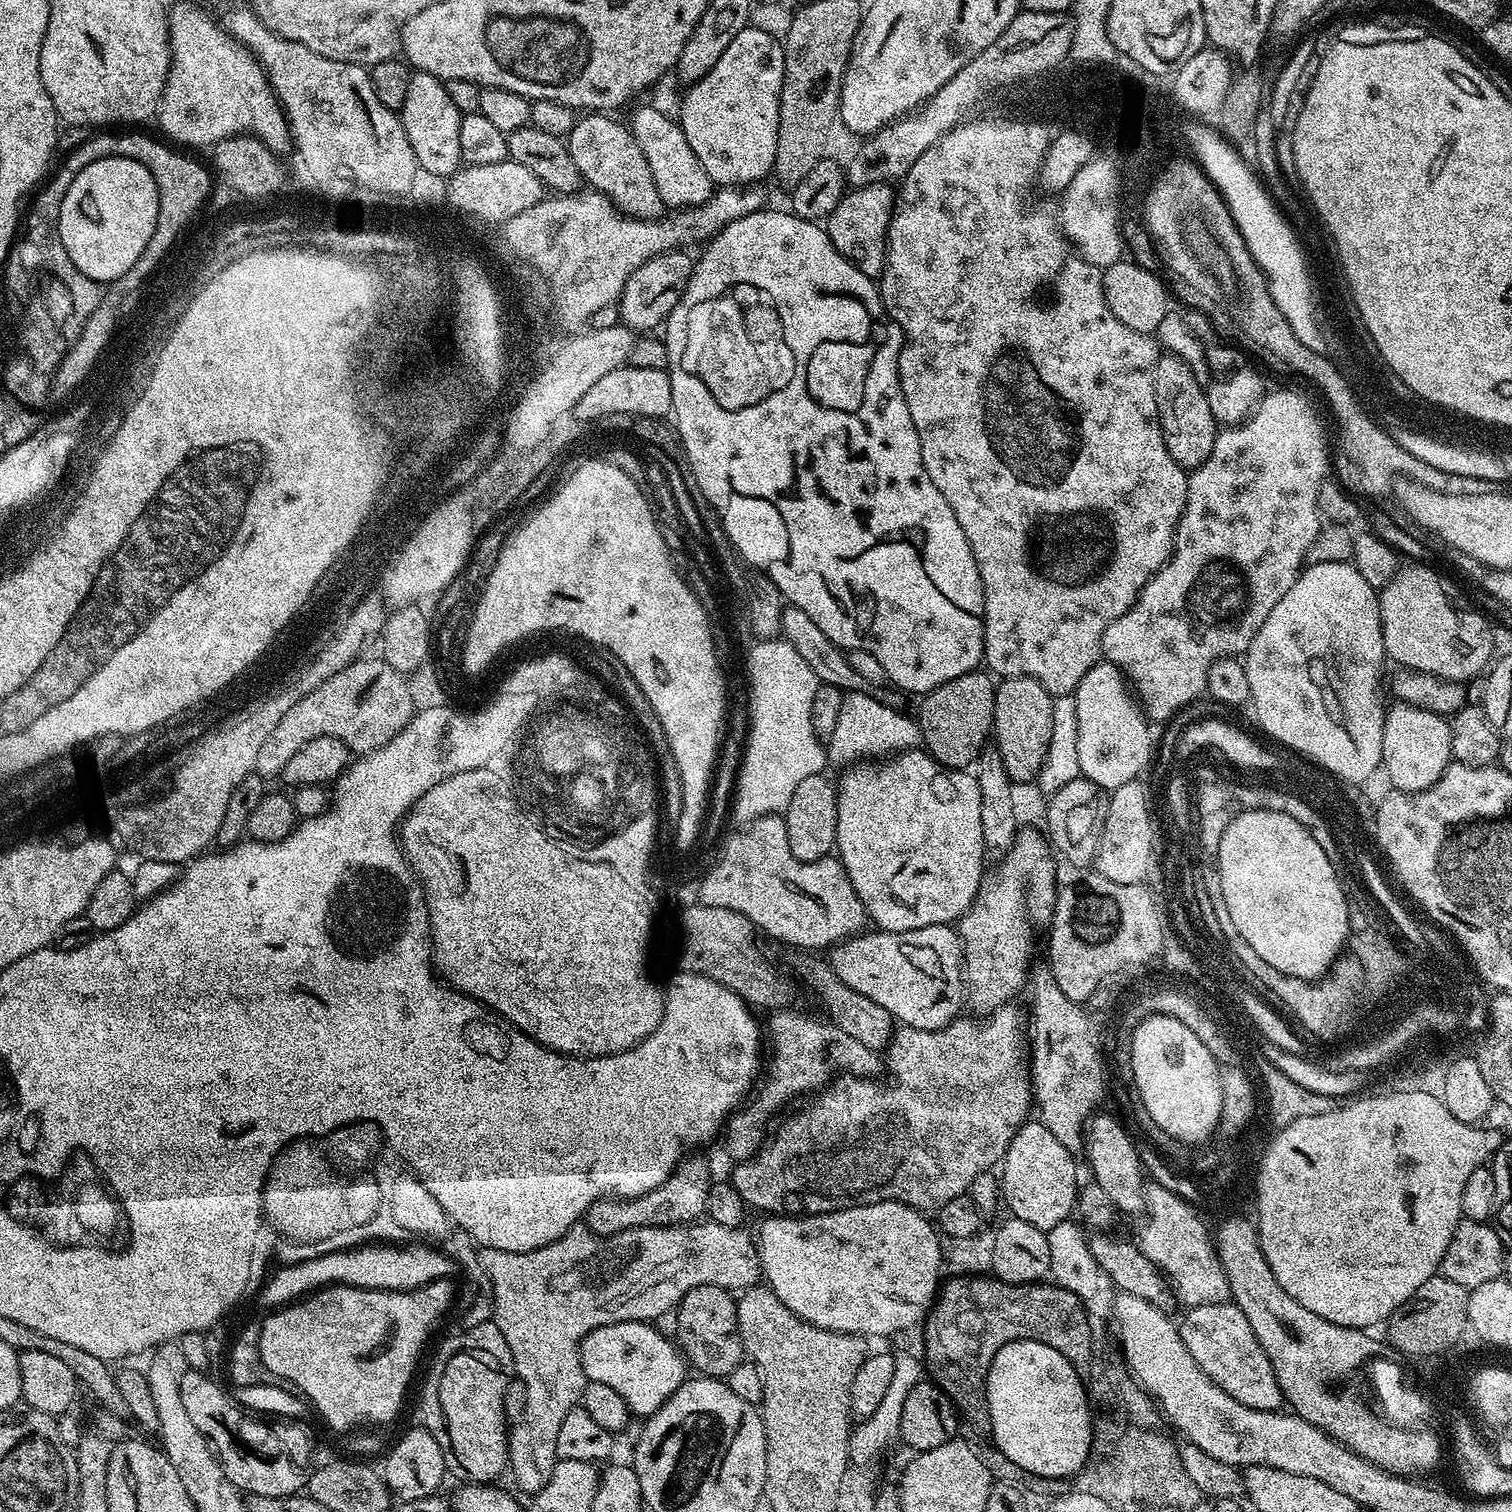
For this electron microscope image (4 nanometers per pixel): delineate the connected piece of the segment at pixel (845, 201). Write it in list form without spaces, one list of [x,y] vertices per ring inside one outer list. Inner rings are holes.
[[[887,183],[866,185],[845,191],[837,208],[826,219],[826,231],[832,245],[843,254],[862,274],[876,278],[884,270],[884,253],[888,251],[888,227],[894,211],[894,192]]]

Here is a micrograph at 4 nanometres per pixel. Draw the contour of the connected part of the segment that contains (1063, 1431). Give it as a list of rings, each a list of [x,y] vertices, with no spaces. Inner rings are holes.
[[[1036,1341],[1010,1342],[994,1355],[988,1376],[984,1379],[992,1423],[990,1436],[1002,1454],[1006,1454],[1010,1462],[1022,1466],[1024,1472],[1060,1482],[1063,1476],[1075,1477],[1089,1463],[1094,1416],[1088,1413],[1089,1393],[1085,1381],[1080,1381],[1076,1368],[1077,1365],[1068,1357],[1058,1354],[1058,1350]]]

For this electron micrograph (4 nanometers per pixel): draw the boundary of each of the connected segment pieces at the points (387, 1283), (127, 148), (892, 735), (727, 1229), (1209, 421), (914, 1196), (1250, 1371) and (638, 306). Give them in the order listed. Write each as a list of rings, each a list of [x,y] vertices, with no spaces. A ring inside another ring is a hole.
[[[359,1246],[347,1251],[332,1252],[313,1260],[302,1260],[273,1271],[258,1293],[258,1300],[272,1306],[287,1306],[325,1286],[349,1288],[382,1288],[411,1290],[435,1280],[445,1279],[454,1268],[447,1255],[435,1252],[432,1246]]]
[[[100,130],[97,131],[100,132],[97,136],[82,141],[61,162],[60,169],[56,173],[53,171],[47,177],[47,180],[49,179],[48,185],[46,185],[46,180],[43,187],[35,193],[35,196],[37,195],[36,201],[30,205],[30,211],[34,214],[60,214],[60,204],[66,198],[66,190],[70,190],[74,178],[78,178],[78,174],[82,174],[82,170],[86,170],[86,166],[90,166],[90,162],[98,162],[102,158],[110,158],[111,156],[134,158],[134,162],[142,162],[150,170],[154,182],[157,182],[157,180],[206,180],[210,184],[213,183],[213,173],[209,169],[203,168],[194,157],[183,156],[182,153],[175,152],[175,150],[180,150],[177,150],[171,143],[165,142],[163,139],[160,139],[161,141],[155,140],[154,137],[147,136],[144,132],[132,131],[136,130]]]
[[[850,692],[845,695],[838,710],[838,722],[834,722],[834,734],[830,734],[826,742],[829,765],[855,766],[861,762],[872,762],[877,758],[888,758],[915,749],[921,743],[920,725],[913,717],[911,720],[906,713],[898,712],[874,697],[872,692]]]
[[[693,1222],[683,1226],[631,1228],[630,1230],[622,1230],[613,1236],[595,1236],[588,1228],[577,1226],[571,1228],[562,1238],[558,1238],[538,1250],[507,1252],[497,1248],[481,1247],[479,1249],[482,1270],[486,1270],[486,1274],[492,1283],[492,1320],[498,1326],[498,1330],[502,1330],[502,1338],[506,1338],[506,1346],[510,1346],[512,1367],[515,1375],[526,1388],[525,1402],[518,1412],[520,1414],[520,1421],[517,1424],[513,1423],[511,1425],[508,1434],[508,1468],[510,1473],[512,1472],[513,1478],[516,1479],[517,1486],[522,1491],[528,1492],[527,1494],[534,1494],[538,1490],[542,1490],[542,1486],[546,1486],[546,1482],[550,1482],[550,1474],[554,1470],[558,1459],[558,1434],[560,1429],[562,1429],[563,1419],[581,1403],[584,1395],[586,1377],[582,1370],[582,1362],[580,1361],[580,1344],[586,1338],[586,1334],[590,1334],[607,1324],[617,1324],[627,1320],[656,1322],[659,1316],[664,1316],[667,1312],[669,1315],[676,1305],[679,1304],[680,1299],[690,1290],[694,1290],[694,1286],[713,1284],[719,1288],[727,1288],[729,1290],[750,1287],[756,1279],[758,1281],[761,1279],[762,1273],[760,1271],[760,1260],[756,1256],[756,1245],[753,1237],[749,1233],[747,1236],[743,1230],[744,1228],[740,1226],[731,1228],[730,1226],[722,1226],[711,1222]]]
[[[1175,354],[1161,355],[1154,370],[1156,379],[1156,402],[1160,405],[1161,413],[1176,412],[1172,417],[1165,419],[1162,424],[1164,445],[1178,462],[1178,466],[1191,470],[1202,466],[1206,458],[1210,458],[1210,450],[1214,450],[1218,425],[1214,414],[1210,414],[1210,402],[1205,385],[1197,380],[1194,370],[1181,356]]]
[[[1005,1006],[987,1013],[983,1018],[964,1020],[957,1018],[951,1020],[944,1028],[938,1030],[918,1030],[900,1026],[893,1031],[891,1043],[886,1048],[886,1072],[892,1075],[889,1084],[879,1084],[876,1078],[861,1078],[851,1074],[841,1075],[833,1079],[823,1089],[821,1096],[816,1096],[801,1112],[793,1114],[789,1120],[784,1120],[776,1128],[776,1133],[769,1135],[760,1145],[760,1151],[749,1160],[739,1161],[730,1176],[730,1183],[734,1190],[741,1195],[749,1209],[757,1208],[760,1214],[787,1214],[800,1216],[801,1214],[819,1214],[821,1212],[837,1212],[843,1208],[853,1208],[863,1204],[877,1204],[883,1200],[897,1200],[918,1208],[925,1214],[935,1213],[950,1198],[965,1195],[968,1188],[978,1178],[978,1174],[993,1171],[1003,1161],[1010,1142],[1016,1136],[1023,1124],[1029,1119],[1028,1111],[1033,1111],[1034,1099],[1032,1081],[1029,1069],[1026,1067],[1026,1052],[1020,1049],[1020,1016],[1012,1009]]]
[[[1231,1302],[1203,1304],[1197,1308],[1187,1309],[1183,1314],[1185,1315],[1184,1321],[1179,1321],[1178,1324],[1182,1342],[1186,1346],[1186,1350],[1190,1350],[1194,1362],[1198,1362],[1200,1369],[1217,1386],[1226,1390],[1226,1394],[1230,1394],[1230,1398],[1242,1402],[1242,1406],[1250,1406],[1254,1410],[1275,1412],[1281,1407],[1280,1387],[1276,1381],[1274,1370],[1270,1366],[1270,1358],[1266,1358],[1258,1338],[1254,1338],[1254,1330],[1250,1330],[1250,1322],[1246,1322],[1246,1314],[1242,1314],[1242,1310],[1238,1310],[1236,1304]]]
[[[684,250],[664,252],[662,255],[655,256],[654,259],[643,263],[642,266],[627,279],[626,286],[623,288],[617,305],[619,321],[625,327],[632,329],[634,332],[639,332],[639,330],[642,330],[641,332],[650,332],[654,330],[652,328],[656,326],[658,328],[667,319],[674,306],[680,301],[685,286],[688,284],[690,277],[692,277],[694,260],[693,257],[690,258],[688,254],[689,253]]]

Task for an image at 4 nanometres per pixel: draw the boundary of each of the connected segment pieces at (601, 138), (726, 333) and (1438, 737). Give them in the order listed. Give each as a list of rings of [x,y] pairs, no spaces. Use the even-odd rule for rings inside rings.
[[[584,114],[568,131],[566,143],[570,158],[574,158],[574,166],[578,166],[580,179],[585,185],[607,196],[616,209],[626,216],[634,216],[638,220],[654,220],[665,215],[662,194],[658,194],[658,186],[654,186],[654,174],[650,174],[650,166],[646,166],[646,154],[638,150],[638,142],[632,137],[632,129],[627,123],[619,124],[608,114]]]
[[[740,300],[708,302],[694,312],[682,308],[682,366],[700,372],[708,382],[708,398],[718,398],[724,406],[736,408],[758,400],[766,392],[766,376],[750,346],[746,334],[738,326],[734,308],[742,308]]]
[[[1396,702],[1387,709],[1382,738],[1382,768],[1389,772],[1390,784],[1397,792],[1421,792],[1447,770],[1452,760],[1452,730],[1441,713],[1413,704]]]

